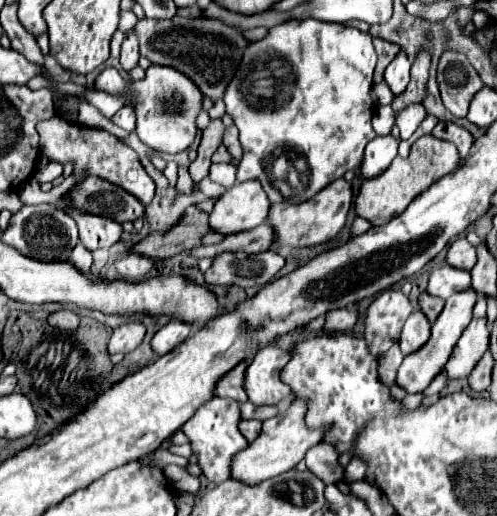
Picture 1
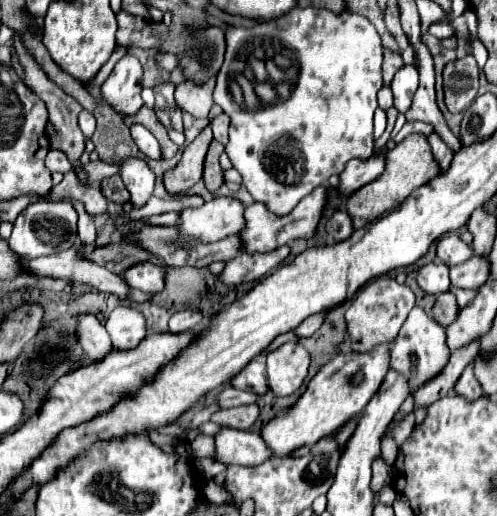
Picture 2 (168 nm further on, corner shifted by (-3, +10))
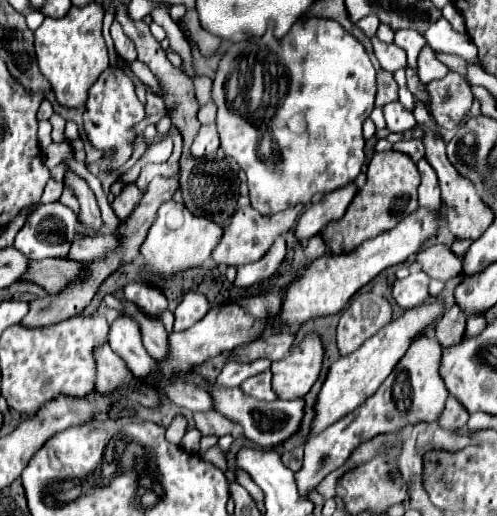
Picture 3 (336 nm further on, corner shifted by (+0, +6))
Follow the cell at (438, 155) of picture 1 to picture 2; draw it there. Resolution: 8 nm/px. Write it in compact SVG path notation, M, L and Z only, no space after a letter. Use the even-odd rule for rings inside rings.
M422 133L408 135L392 151L388 151L388 167L384 169L384 173L376 181L360 187L358 191L354 191L348 197L346 209L354 219L354 229L360 229L366 223L378 219L388 209L394 209L396 205L400 205L404 201L404 197L408 197L408 193L412 193L412 189L428 183L438 173L440 173L440 165L434 159L434 153L432 153L432 149L430 149L430 145L426 141L426 135L422 135Z

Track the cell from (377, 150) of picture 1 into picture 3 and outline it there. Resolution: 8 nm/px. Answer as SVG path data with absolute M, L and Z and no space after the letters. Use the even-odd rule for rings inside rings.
M349 183L343 189L335 189L333 193L327 193L319 201L311 203L311 207L307 207L297 221L297 227L295 227L297 241L299 243L309 241L311 237L319 235L325 225L329 225L331 221L339 221L345 215L355 193L357 193L357 187Z

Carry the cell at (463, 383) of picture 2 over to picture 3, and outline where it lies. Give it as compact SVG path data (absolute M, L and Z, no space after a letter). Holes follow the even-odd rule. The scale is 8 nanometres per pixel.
M453 397L447 399L445 403L445 411L439 417L439 427L445 431L459 431L465 427L469 419L469 413L465 413L465 409L461 409L461 405L457 405L457 401L453 401Z

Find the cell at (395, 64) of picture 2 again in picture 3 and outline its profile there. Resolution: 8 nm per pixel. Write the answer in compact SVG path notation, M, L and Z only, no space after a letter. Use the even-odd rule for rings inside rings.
M377 71L377 95L375 95L375 107L385 107L393 101L397 101L397 83L391 73L387 71Z

